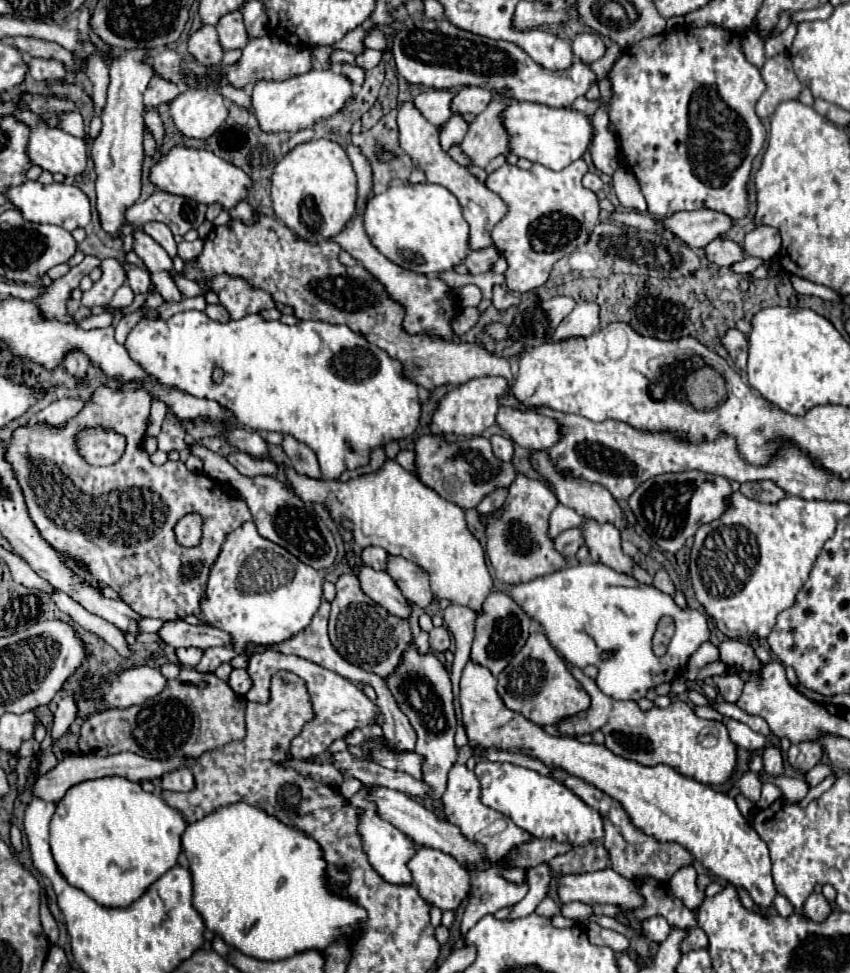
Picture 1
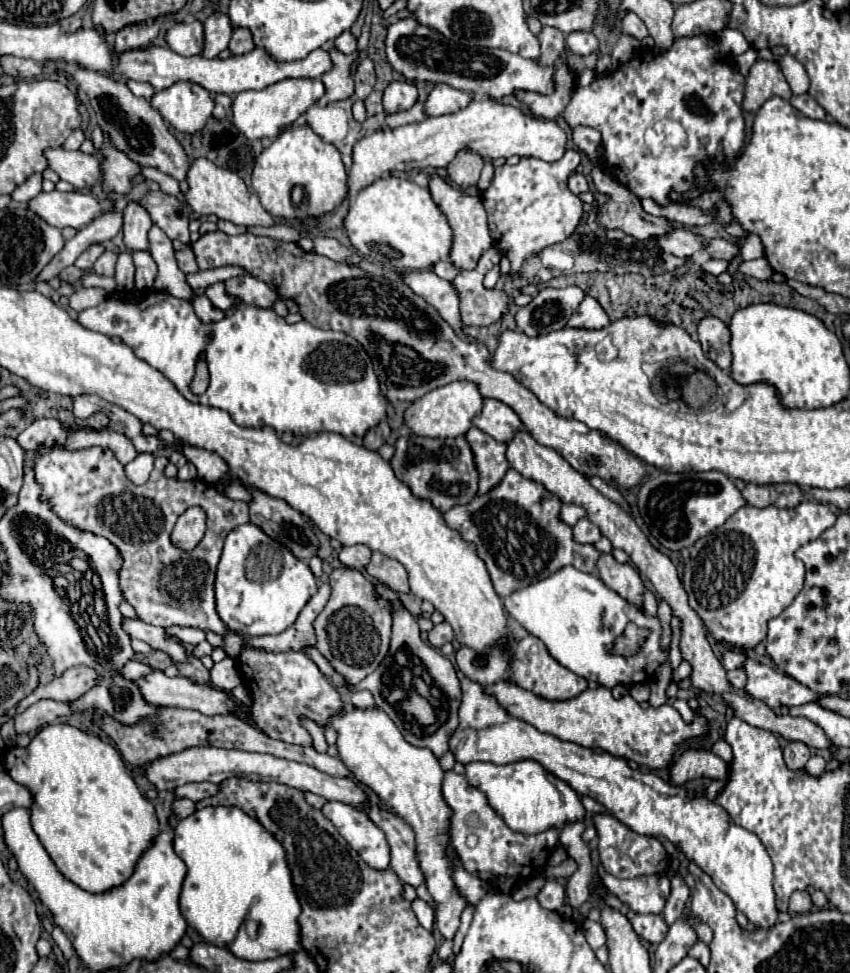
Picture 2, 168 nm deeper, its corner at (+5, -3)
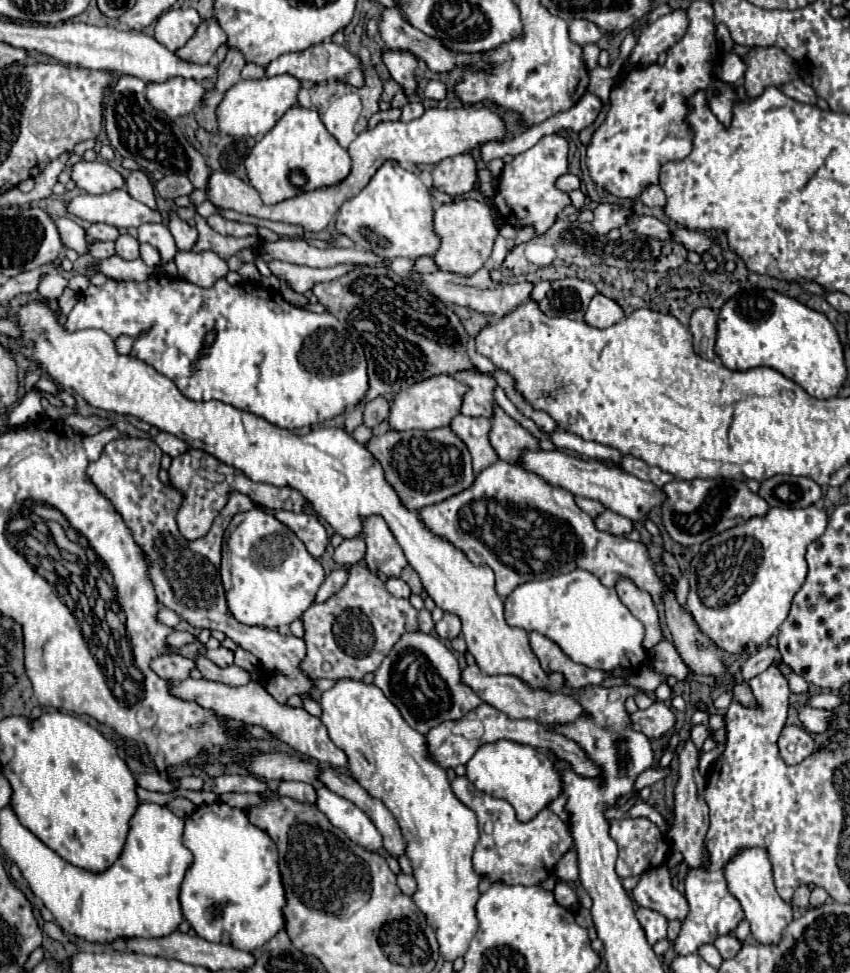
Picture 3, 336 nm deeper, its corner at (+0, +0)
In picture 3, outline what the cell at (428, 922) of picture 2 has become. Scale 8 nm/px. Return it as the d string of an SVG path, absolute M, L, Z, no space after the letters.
M399 874L397 876L397 886L403 890L403 894L411 896L417 892L417 882L413 876L407 876L407 874Z

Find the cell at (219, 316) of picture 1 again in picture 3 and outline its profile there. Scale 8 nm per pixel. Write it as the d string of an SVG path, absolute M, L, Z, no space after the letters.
M151 222L151 224L143 224L139 226L139 242L147 242L153 248L159 250L161 254L161 266L165 266L167 262L171 262L177 254L177 246L175 240L169 232L169 228L163 222Z

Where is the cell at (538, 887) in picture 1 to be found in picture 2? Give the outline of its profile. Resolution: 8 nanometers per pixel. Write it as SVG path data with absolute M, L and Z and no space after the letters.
M548 881L548 883L544 885L544 889L542 889L536 897L538 897L538 901L540 901L540 905L542 905L544 909L556 911L556 909L562 907L562 903L564 903L564 899L566 899L566 893L564 893L564 887L562 887L560 883Z

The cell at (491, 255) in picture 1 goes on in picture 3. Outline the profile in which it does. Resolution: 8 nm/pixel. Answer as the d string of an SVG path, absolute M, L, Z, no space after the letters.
M423 256L423 258L419 258L419 260L415 260L415 268L419 270L419 272L423 272L423 274L431 274L431 272L437 272L437 264L435 264L435 260L433 258L429 258L429 256Z

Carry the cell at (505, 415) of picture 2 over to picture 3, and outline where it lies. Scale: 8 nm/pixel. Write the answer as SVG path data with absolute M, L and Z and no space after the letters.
M467 370L463 374L455 374L455 378L467 386L471 386L471 390L467 392L467 398L463 398L463 406L461 406L461 414L465 416L485 416L485 418L493 418L493 410L495 410L495 380L485 376L485 374L477 374L475 370Z

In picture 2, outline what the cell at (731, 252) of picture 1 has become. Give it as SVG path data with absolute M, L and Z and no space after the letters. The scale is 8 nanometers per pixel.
M674 227L666 237L656 237L656 241L666 253L674 253L676 257L690 257L694 251L704 249L704 239L684 227Z

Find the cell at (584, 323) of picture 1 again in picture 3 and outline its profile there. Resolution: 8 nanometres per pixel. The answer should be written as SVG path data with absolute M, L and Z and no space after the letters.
M595 294L595 298L591 300L591 304L585 312L585 322L595 328L607 328L607 326L613 326L615 322L619 322L623 316L625 316L623 310L611 298L607 298L603 294Z

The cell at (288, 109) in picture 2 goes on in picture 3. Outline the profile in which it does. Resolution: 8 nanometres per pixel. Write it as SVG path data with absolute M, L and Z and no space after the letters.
M291 74L261 80L239 80L225 92L225 98L217 108L219 130L229 136L265 136L277 124L277 120L297 104L299 90L301 80L291 78Z

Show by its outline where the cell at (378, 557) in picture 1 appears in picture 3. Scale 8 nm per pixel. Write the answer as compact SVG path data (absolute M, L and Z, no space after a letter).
M351 538L351 540L343 540L341 546L335 548L335 562L343 564L343 566L353 566L359 564L365 556L365 540L363 538Z

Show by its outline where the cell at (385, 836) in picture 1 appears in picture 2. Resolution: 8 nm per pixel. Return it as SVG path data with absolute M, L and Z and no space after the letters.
M326 801L320 809L328 817L338 833L348 841L348 845L374 869L388 869L390 865L390 847L386 835L368 819L360 809L340 803Z

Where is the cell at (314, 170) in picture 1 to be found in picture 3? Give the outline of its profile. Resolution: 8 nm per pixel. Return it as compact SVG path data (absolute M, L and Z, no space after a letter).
M293 106L263 138L259 138L245 160L245 168L249 182L259 190L261 200L265 204L279 204L303 192L339 184L351 172L351 158L347 150L327 134L317 110Z

